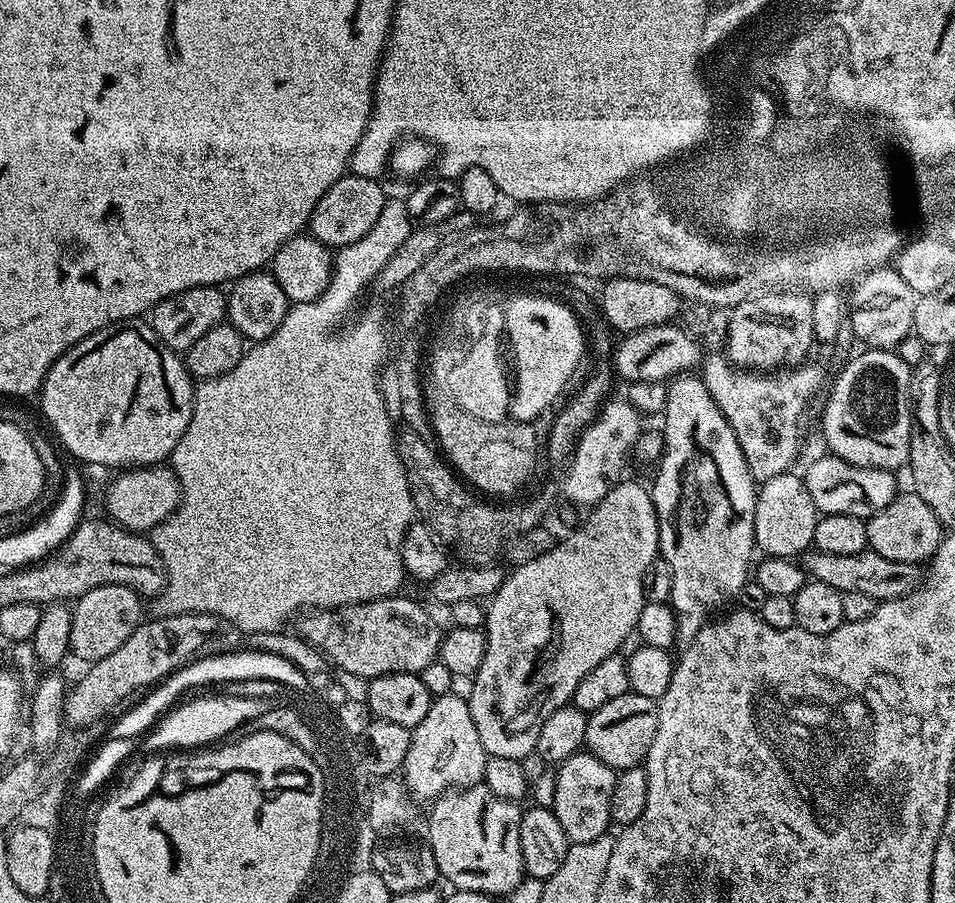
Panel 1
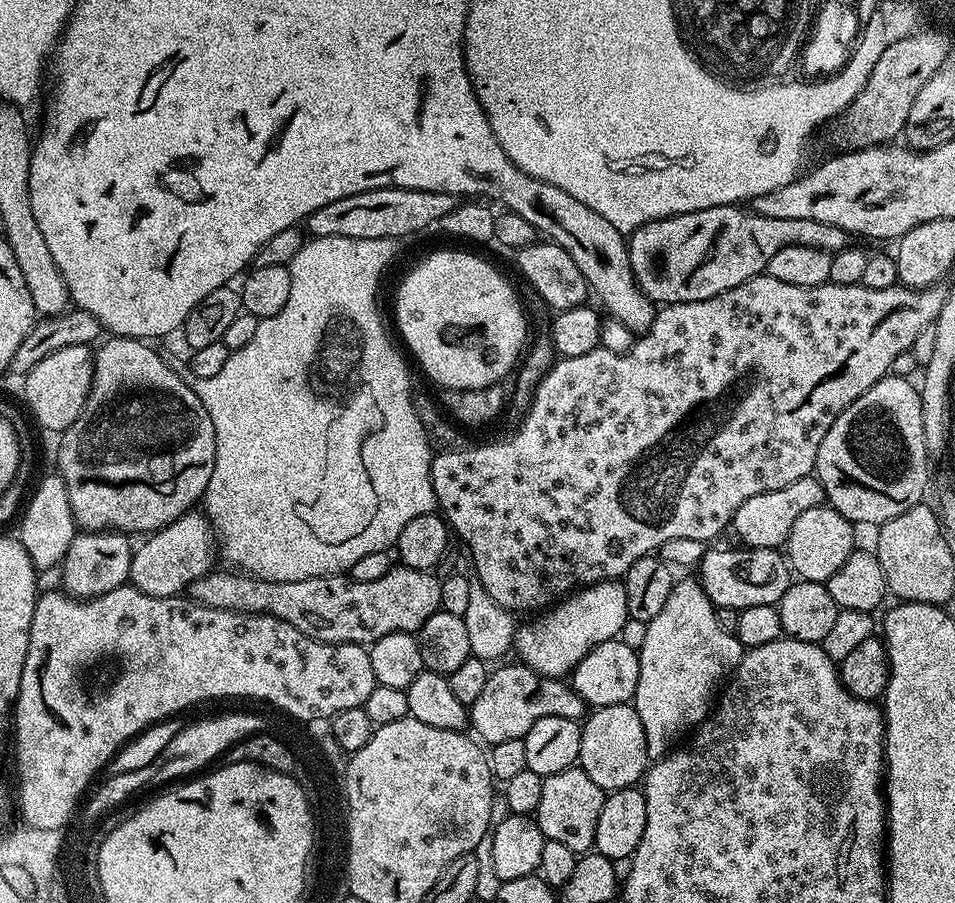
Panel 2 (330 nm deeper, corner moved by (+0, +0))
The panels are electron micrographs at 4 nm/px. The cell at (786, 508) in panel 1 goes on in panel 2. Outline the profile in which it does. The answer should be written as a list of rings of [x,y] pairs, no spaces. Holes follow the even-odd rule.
[[[831,506],[806,510],[806,514],[800,515],[798,522],[794,522],[788,535],[786,559],[791,571],[801,580],[824,584],[841,568],[842,562],[846,562],[846,558],[850,558],[850,554],[857,551],[855,531],[857,529],[852,521],[838,514],[838,510]]]

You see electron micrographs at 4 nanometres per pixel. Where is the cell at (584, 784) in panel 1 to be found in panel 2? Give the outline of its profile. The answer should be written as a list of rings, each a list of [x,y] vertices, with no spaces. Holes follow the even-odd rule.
[[[579,766],[550,774],[542,782],[542,798],[534,813],[536,825],[542,830],[545,840],[562,842],[562,846],[572,852],[583,854],[595,845],[598,814],[602,814],[605,795],[598,782],[590,779],[590,774],[586,774]]]

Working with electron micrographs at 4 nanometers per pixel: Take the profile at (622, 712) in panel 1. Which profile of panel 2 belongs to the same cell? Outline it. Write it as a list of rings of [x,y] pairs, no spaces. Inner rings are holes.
[[[631,703],[595,709],[583,721],[578,766],[586,774],[590,774],[590,779],[598,782],[605,793],[617,792],[619,788],[630,788],[643,781],[650,767],[646,734],[642,730],[642,718],[638,718]]]

